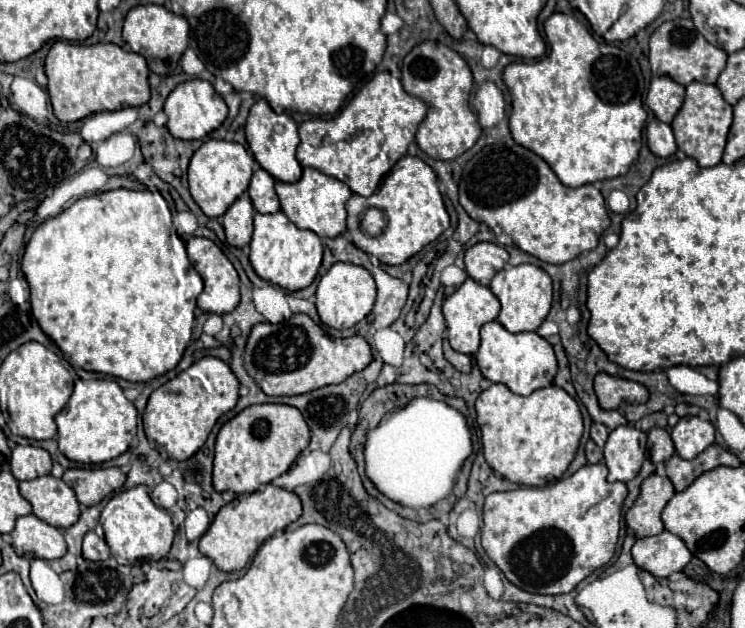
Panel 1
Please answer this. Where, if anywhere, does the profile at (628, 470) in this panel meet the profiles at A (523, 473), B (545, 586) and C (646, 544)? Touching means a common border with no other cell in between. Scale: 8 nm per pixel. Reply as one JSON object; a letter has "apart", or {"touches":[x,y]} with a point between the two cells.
{"A":"apart","B":{"touches":[607,475]},"C":"apart"}

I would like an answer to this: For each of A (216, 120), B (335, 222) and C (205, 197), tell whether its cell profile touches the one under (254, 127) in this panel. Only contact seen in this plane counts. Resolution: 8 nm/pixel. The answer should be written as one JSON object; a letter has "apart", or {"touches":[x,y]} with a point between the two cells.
{"A":"apart","B":{"touches":[291,182]},"C":{"touches":[253,157]}}

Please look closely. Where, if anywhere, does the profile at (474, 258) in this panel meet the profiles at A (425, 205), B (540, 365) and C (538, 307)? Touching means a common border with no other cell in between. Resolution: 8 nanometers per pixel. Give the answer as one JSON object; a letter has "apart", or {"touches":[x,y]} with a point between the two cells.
{"A":"apart","B":"apart","C":{"touches":[496,273]}}

